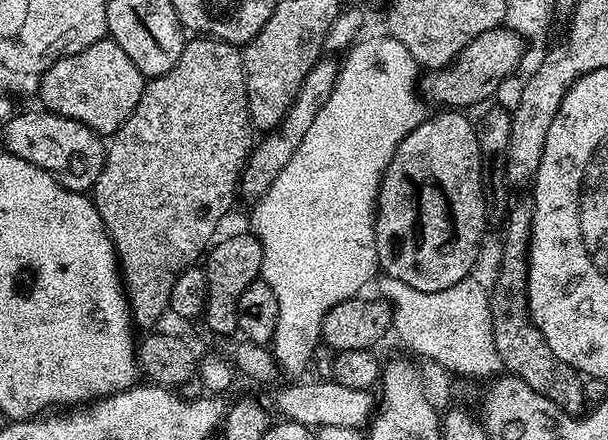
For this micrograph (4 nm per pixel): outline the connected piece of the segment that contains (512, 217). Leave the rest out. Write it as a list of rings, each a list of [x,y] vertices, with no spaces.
[[[529,201],[517,204],[514,209],[512,206],[503,221],[505,244],[501,247],[497,280],[493,285],[491,283],[489,296],[495,347],[508,374],[516,375],[518,379],[531,385],[535,393],[547,397],[559,410],[568,415],[580,416],[586,410],[586,380],[571,365],[567,365],[567,361],[555,357],[551,345],[547,345],[543,333],[533,324],[529,315],[529,242],[532,224],[533,204]]]

